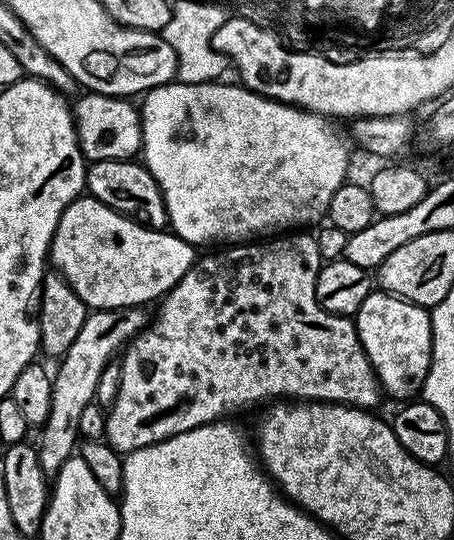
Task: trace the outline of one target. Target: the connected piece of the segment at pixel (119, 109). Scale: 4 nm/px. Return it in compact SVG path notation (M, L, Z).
M84 91L76 99L72 105L72 118L85 162L123 161L135 158L141 152L144 136L140 110L135 104L132 106L133 102L129 98Z

